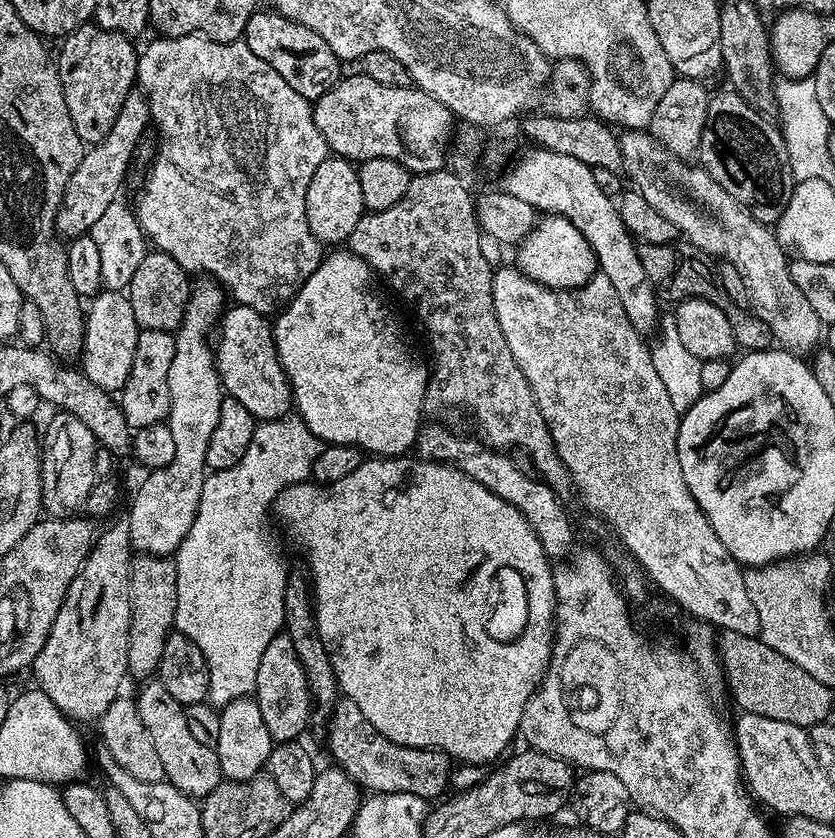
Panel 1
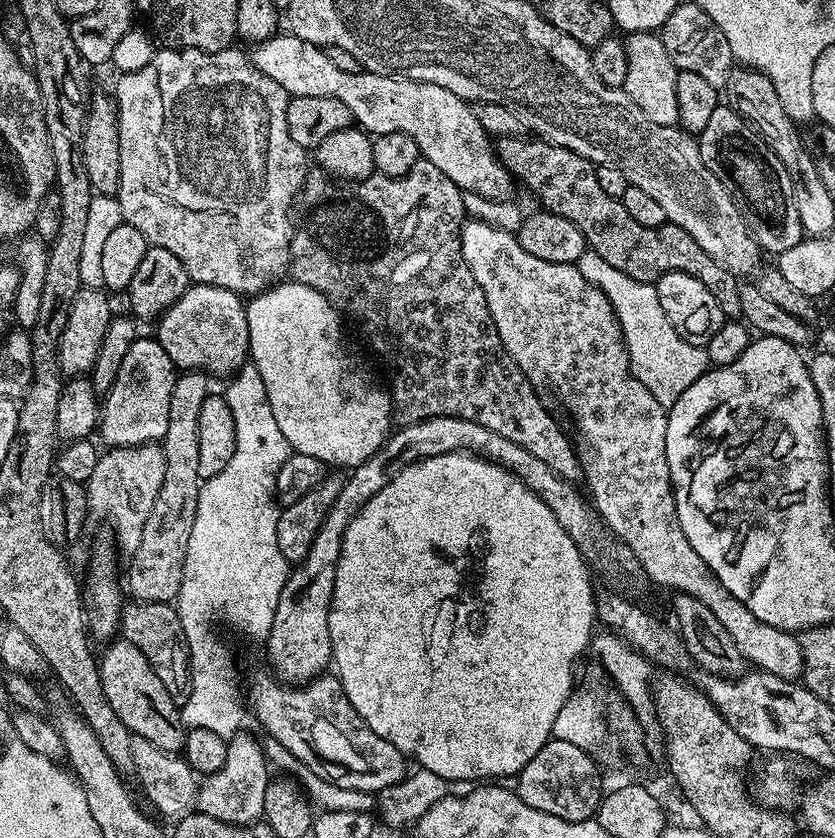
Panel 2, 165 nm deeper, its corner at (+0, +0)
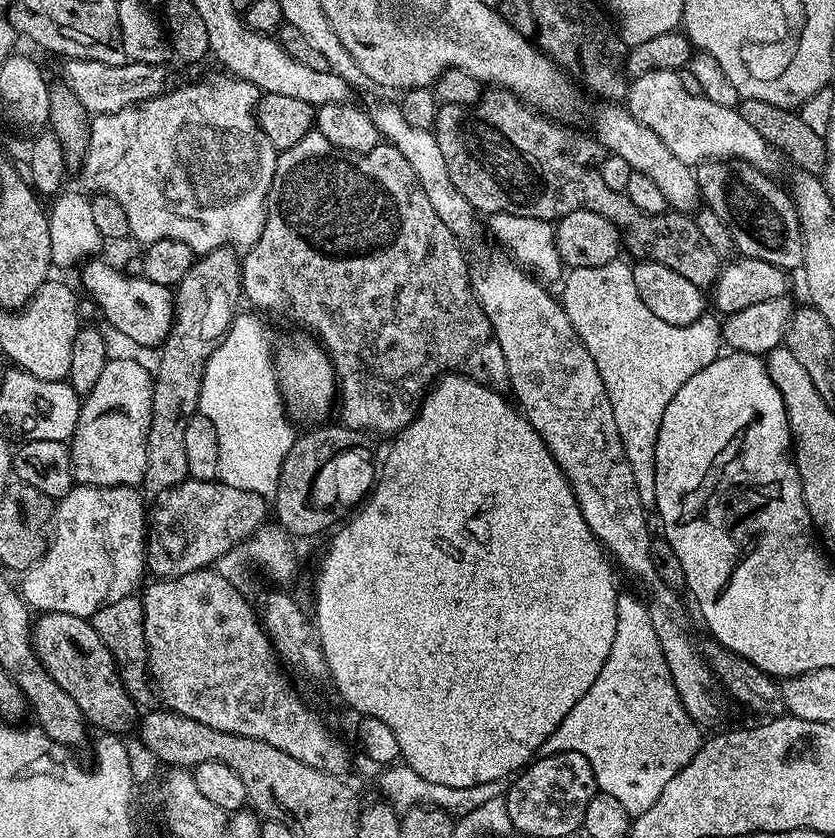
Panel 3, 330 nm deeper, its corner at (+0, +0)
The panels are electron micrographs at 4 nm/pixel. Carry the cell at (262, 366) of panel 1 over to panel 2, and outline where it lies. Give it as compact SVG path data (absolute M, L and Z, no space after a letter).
M192 284L160 313L155 321L154 339L170 354L170 362L180 370L199 370L213 377L231 377L240 371L248 356L250 330L246 322L248 313L239 292L222 286Z

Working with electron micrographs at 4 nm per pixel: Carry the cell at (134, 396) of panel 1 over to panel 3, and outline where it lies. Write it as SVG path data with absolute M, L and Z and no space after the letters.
M109 359L94 390L83 397L80 417L70 441L72 479L90 486L143 485L146 474L146 446L152 421L153 373L136 360Z

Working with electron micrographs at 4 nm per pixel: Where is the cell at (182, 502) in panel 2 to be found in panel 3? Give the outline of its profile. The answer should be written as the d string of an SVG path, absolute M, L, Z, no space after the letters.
M231 247L219 248L203 253L193 259L190 270L186 270L186 278L174 289L176 315L172 317L172 329L159 349L160 361L154 367L152 381L152 421L146 446L146 474L142 485L143 491L163 494L176 488L182 481L189 479L186 466L186 422L197 415L200 404L200 377L204 374L204 366L214 354L214 350L224 341L234 317L237 315L236 296L242 292L242 260Z

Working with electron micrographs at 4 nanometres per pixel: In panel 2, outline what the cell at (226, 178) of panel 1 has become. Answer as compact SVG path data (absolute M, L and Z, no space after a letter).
M229 46L217 52L161 47L153 51L150 62L146 62L142 70L125 72L119 79L114 99L118 114L118 158L122 162L118 199L123 223L140 230L151 247L170 250L170 254L174 254L174 258L178 258L182 266L186 266L192 284L222 286L232 292L239 292L241 297L251 298L256 293L281 283L290 272L294 205L300 189L304 186L306 175L306 149L298 146L294 138L290 138L290 129L286 126L286 110L290 99L287 90L278 86L274 78L266 78L266 74L262 74L262 70L253 66L251 59L245 53L243 56L236 46Z

